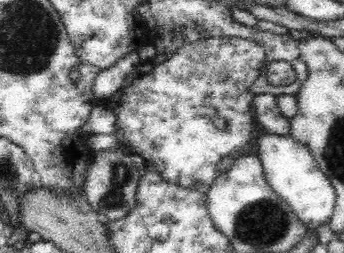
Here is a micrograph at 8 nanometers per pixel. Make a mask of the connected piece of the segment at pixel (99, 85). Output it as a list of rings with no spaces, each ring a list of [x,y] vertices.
[[[138,48],[126,55],[123,60],[119,60],[117,64],[113,64],[113,67],[101,71],[95,78],[93,92],[97,100],[106,99],[117,92],[123,86],[125,79],[141,64]]]

